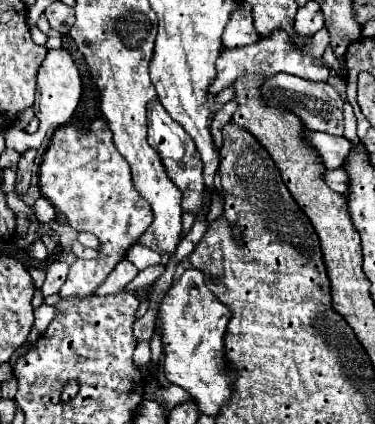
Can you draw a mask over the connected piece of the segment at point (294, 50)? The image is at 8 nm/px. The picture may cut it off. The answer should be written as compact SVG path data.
M278 30L274 36L262 38L256 44L234 48L234 50L224 50L224 54L220 56L220 74L216 76L216 82L212 82L212 90L220 92L222 88L236 82L236 78L242 76L242 74L272 76L272 74L278 74L278 72L296 74L296 76L302 76L302 78L308 78L308 80L328 80L328 76L330 76L330 70L322 60L312 58L312 56L304 56L300 52L300 48L290 42L288 34L282 34Z

